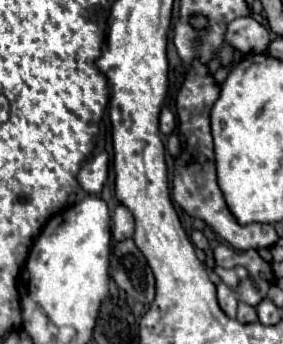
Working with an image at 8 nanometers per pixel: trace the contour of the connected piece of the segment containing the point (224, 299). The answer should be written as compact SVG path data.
M219 283L217 285L217 299L219 299L219 305L221 309L225 311L227 317L235 317L237 313L237 293L233 289L229 289L225 283Z

